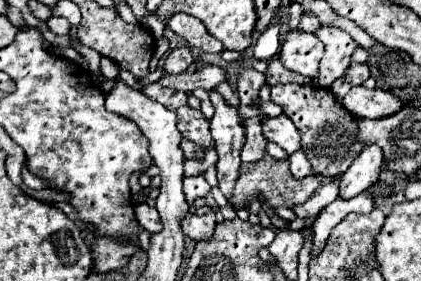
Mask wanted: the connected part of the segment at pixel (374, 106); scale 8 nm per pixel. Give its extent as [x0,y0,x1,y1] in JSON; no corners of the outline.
[343,87,405,119]

